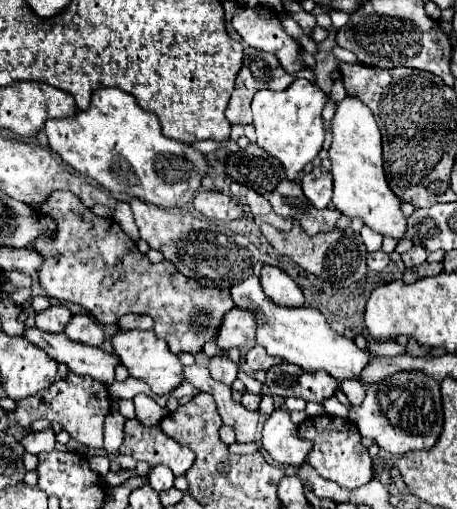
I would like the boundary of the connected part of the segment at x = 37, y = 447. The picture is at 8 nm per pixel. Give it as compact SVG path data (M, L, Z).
M43 430L43 432L29 432L21 444L29 454L41 454L41 452L51 452L55 448L55 432Z

